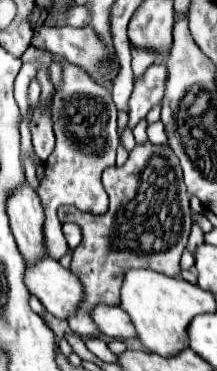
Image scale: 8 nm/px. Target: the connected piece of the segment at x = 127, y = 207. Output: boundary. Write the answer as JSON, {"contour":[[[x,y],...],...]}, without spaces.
{"contour":[[[144,144],[130,152],[124,166],[110,166],[102,174],[110,196],[110,208],[100,214],[86,214],[74,206],[58,210],[60,222],[74,222],[82,228],[82,242],[72,254],[70,272],[84,286],[84,300],[68,318],[70,330],[82,338],[100,336],[90,310],[100,302],[120,304],[120,286],[128,268],[152,268],[166,276],[180,274],[180,256],[188,244],[192,210],[178,158],[168,146]]]}

